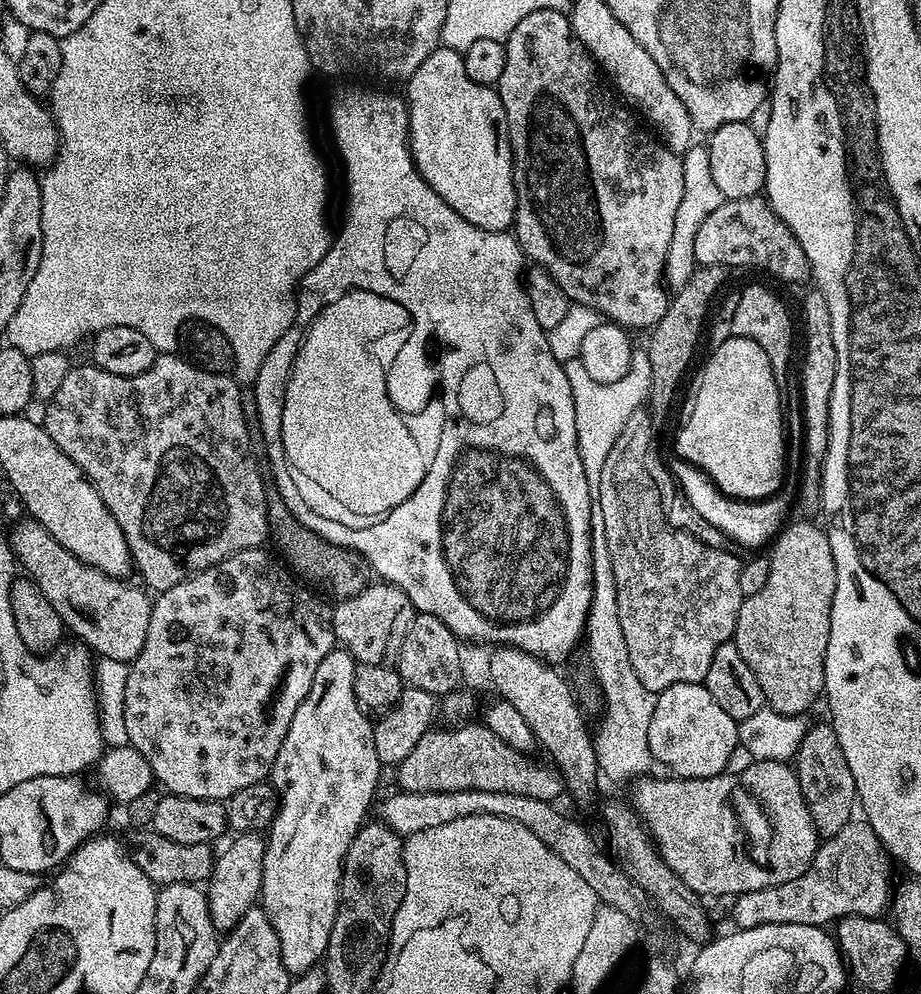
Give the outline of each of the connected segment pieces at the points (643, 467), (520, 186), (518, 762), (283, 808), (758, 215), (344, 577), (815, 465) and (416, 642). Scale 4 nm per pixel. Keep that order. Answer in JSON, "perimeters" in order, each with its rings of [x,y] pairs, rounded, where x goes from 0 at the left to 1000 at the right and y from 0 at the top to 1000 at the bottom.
{"perimeters":[[[[696,412],[684,416],[680,429],[675,429],[675,437],[671,437],[671,445],[667,445],[667,453],[654,469],[651,486],[649,488],[649,514],[658,525],[658,542],[662,548],[662,561],[667,565],[667,586],[671,594],[671,623],[675,625],[675,639],[680,642],[680,654],[684,658],[684,670],[688,670],[688,678],[697,685],[701,694],[716,697],[733,688],[749,686],[750,688],[763,688],[767,682],[767,674],[771,674],[771,666],[775,663],[775,654],[780,650],[792,647],[799,639],[799,627],[801,626],[801,614],[808,605],[806,594],[801,590],[801,577],[803,576],[805,560],[789,555],[786,551],[772,551],[760,543],[755,543],[747,535],[737,535],[725,528],[725,519],[721,516],[721,503],[717,500],[717,491],[704,472],[704,462],[708,459],[708,426],[709,420],[702,413]]],[[[590,8],[580,10],[580,14],[571,14],[571,18],[567,18],[567,22],[562,22],[562,26],[558,26],[558,30],[552,35],[547,49],[549,66],[545,70],[541,92],[552,124],[552,146],[556,149],[556,174],[560,192],[558,236],[565,245],[565,251],[579,267],[591,270],[604,281],[606,288],[610,288],[620,305],[641,308],[646,314],[650,314],[657,323],[672,326],[679,332],[711,330],[719,316],[723,316],[727,301],[727,294],[721,281],[721,265],[723,256],[727,252],[727,239],[732,239],[736,203],[740,203],[743,194],[743,163],[739,154],[726,149],[724,144],[718,143],[707,132],[698,133],[695,130],[696,122],[661,92],[658,85],[656,90],[647,61],[643,59],[628,37],[621,33],[621,21],[613,13],[600,8]]],[[[504,726],[498,730],[474,731],[464,736],[445,755],[445,760],[432,770],[431,787],[441,797],[493,797],[495,795],[536,795],[536,799],[571,799],[571,803],[603,806],[610,797],[610,784],[598,768],[581,765],[581,760],[555,754],[524,726]]],[[[368,650],[362,652],[358,658],[354,658],[354,662],[350,662],[345,675],[341,677],[341,686],[337,686],[337,698],[332,698],[328,710],[324,710],[324,714],[319,714],[319,722],[315,726],[315,734],[311,734],[311,742],[306,742],[306,751],[302,755],[302,763],[298,763],[298,767],[295,768],[293,788],[300,794],[302,812],[300,814],[300,821],[295,824],[295,831],[289,837],[281,908],[284,910],[288,920],[293,924],[293,928],[302,940],[302,948],[306,956],[306,966],[311,972],[311,976],[317,982],[327,982],[332,976],[344,973],[351,967],[352,959],[356,957],[358,936],[363,932],[363,924],[369,910],[369,880],[374,874],[374,864],[380,855],[380,847],[384,847],[391,830],[396,828],[398,821],[395,820],[398,819],[400,812],[404,809],[404,804],[406,804],[406,809],[410,801],[414,767],[410,759],[406,756],[405,725],[395,719],[395,715],[389,710],[389,702],[384,702],[384,674],[387,673],[387,669],[385,662]]],[[[828,196],[815,197],[814,199],[801,199],[800,201],[787,201],[758,227],[758,235],[754,235],[754,260],[760,268],[780,268],[785,266],[792,272],[798,270],[826,270],[830,274],[835,274],[838,278],[844,278],[846,283],[851,283],[859,279],[870,287],[881,279],[882,269],[862,235],[843,217],[843,212],[834,206],[833,200]]],[[[299,489],[288,490],[287,496],[289,497],[291,538],[294,546],[300,546],[299,554],[302,556],[303,562],[331,589],[346,594],[353,601],[362,600],[362,605],[365,606],[380,602],[400,591],[402,572],[400,566],[390,557],[376,549],[367,549],[363,545],[341,537],[341,533],[328,529],[328,525],[324,525],[324,521],[319,521],[315,509],[311,509],[306,497]]],[[[879,292],[877,307],[871,310],[871,319],[877,323],[878,343],[873,346],[873,397],[876,409],[872,414],[873,459],[871,458],[871,486],[866,499],[873,502],[877,511],[886,511],[890,506],[890,479],[895,476],[895,462],[899,453],[899,422],[901,421],[901,396],[906,392],[908,375],[908,353],[906,352],[906,328],[897,300],[888,292]]],[[[457,616],[447,623],[445,634],[441,634],[436,654],[428,668],[442,691],[463,694],[474,702],[481,702],[501,691],[504,664],[499,661],[499,651],[501,645],[484,630],[484,626],[465,616]]]]}

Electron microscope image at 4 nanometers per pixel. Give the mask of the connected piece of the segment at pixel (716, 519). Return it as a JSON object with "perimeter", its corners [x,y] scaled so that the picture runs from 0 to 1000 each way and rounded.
{"perimeter":[[[729,460],[725,469],[735,485],[740,489],[743,499],[750,511],[769,527],[782,533],[793,542],[808,549],[833,548],[841,542],[847,532],[857,522],[856,515],[860,503],[864,501],[865,480],[855,478],[848,492],[843,498],[826,504],[800,503],[787,498],[785,494],[760,471],[745,466],[738,460]]]}

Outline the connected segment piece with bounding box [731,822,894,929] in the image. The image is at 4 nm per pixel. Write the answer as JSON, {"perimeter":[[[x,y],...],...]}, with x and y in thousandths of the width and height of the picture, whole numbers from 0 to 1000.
{"perimeter":[[[922,827],[919,831],[914,831],[914,835],[910,835],[910,839],[898,842],[886,854],[886,861],[882,865],[882,870],[875,875],[875,879],[871,879],[871,883],[862,883],[862,887],[849,887],[849,891],[836,891],[832,895],[819,895],[811,897],[805,901],[798,902],[794,906],[795,909],[795,926],[800,935],[818,934],[819,932],[827,932],[828,930],[888,930],[891,932],[902,931],[904,928],[914,925],[916,922],[949,922],[952,924],[961,921],[966,913],[966,906],[971,901],[971,889],[969,893],[969,873],[970,866],[963,857],[955,851],[955,844],[949,839],[949,835],[940,827]]]}

